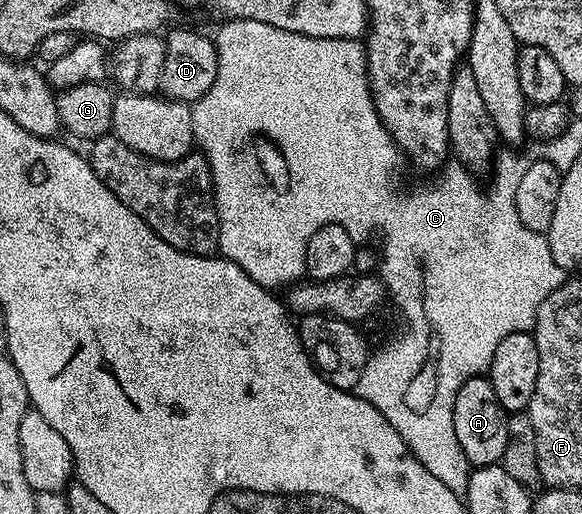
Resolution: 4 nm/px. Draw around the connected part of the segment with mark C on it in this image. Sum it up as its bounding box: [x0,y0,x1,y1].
[190,18,566,494]

